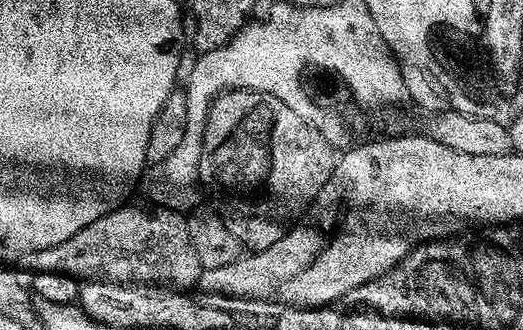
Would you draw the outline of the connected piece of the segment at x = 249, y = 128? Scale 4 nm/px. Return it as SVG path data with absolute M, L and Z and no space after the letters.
M231 88L229 92L221 92L210 107L202 139L198 179L205 195L207 192L218 203L218 215L224 226L236 234L243 249L259 252L272 246L272 242L281 240L287 228L310 207L320 194L324 182L328 182L335 159L335 145L326 141L315 124L280 102L280 98L270 92Z

